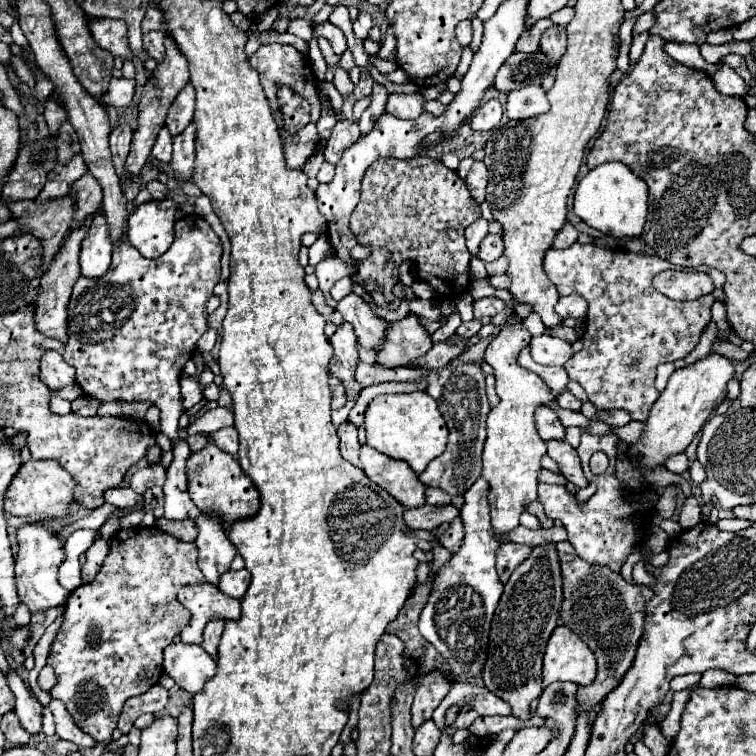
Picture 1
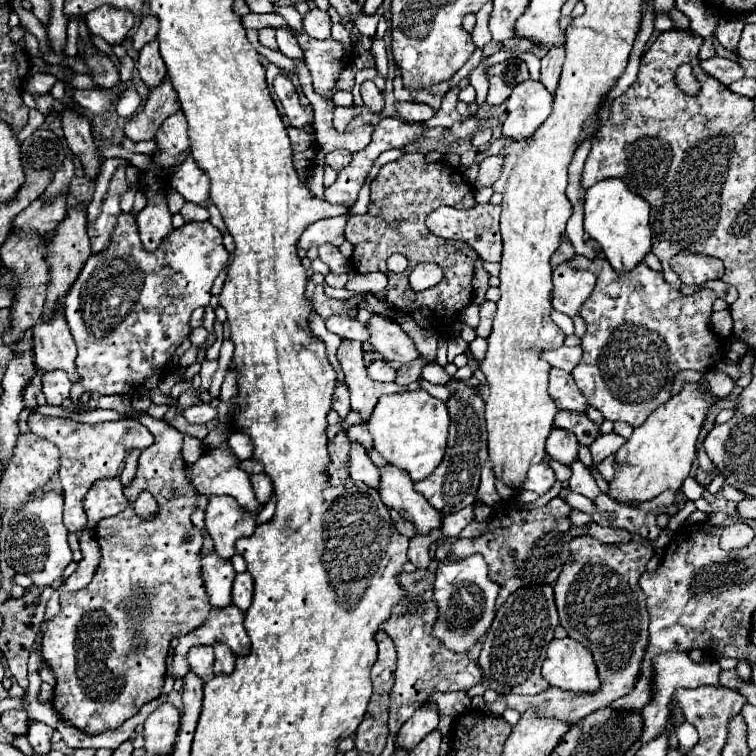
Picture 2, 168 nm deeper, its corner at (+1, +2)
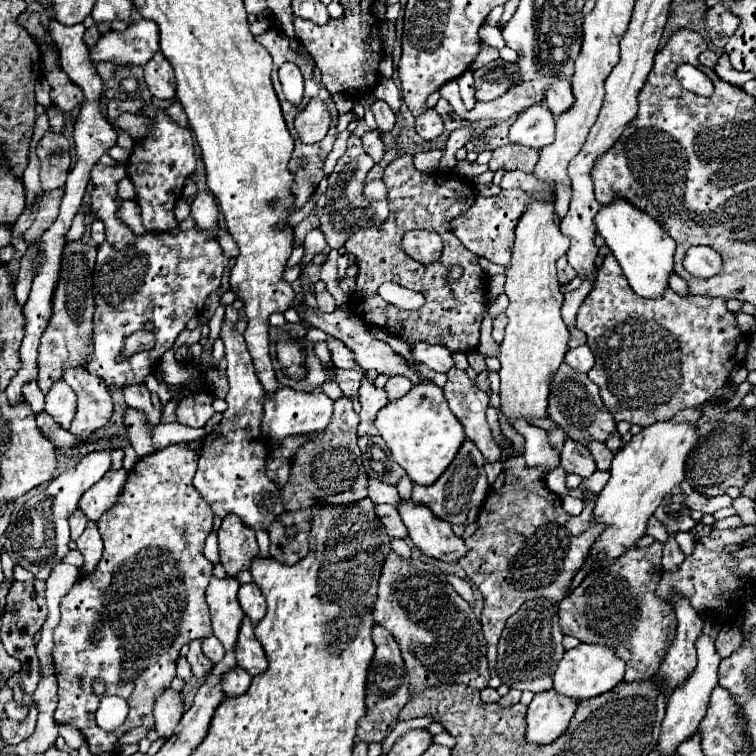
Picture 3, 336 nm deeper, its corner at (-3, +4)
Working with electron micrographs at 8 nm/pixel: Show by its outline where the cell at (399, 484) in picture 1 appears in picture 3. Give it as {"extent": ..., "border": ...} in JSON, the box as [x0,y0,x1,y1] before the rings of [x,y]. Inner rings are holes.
{"extent":[398,502,468,564],"border":[[[400,502],[398,512],[408,528],[410,540],[426,556],[456,564],[468,554],[464,540],[452,532],[452,526],[448,522],[438,520],[430,508],[416,506],[412,502]]]}

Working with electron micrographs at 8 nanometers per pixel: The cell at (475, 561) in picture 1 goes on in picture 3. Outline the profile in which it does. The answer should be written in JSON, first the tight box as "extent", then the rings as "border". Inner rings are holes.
{"extent":[442,368,502,462],"border":[[[456,368],[448,372],[448,382],[442,390],[450,410],[462,422],[466,430],[466,438],[470,438],[478,446],[478,450],[484,454],[486,460],[496,462],[502,452],[492,440],[492,430],[486,422],[488,394],[478,390],[466,372]]]}

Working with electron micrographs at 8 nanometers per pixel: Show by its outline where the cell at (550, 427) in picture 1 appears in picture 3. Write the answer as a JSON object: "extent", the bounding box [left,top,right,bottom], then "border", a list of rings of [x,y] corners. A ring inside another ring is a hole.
{"extent":[560,440,596,478],"border":[[[572,440],[564,442],[560,464],[568,474],[578,474],[582,478],[588,478],[596,472],[596,462],[592,460],[592,454],[582,444],[576,444]]]}

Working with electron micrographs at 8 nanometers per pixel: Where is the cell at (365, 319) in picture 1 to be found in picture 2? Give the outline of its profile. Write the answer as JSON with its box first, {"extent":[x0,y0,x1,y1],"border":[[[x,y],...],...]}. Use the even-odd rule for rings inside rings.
{"extent":[364,314,420,364],"border":[[[374,314],[364,324],[372,344],[372,352],[382,356],[384,360],[398,360],[400,364],[408,364],[420,356],[412,338],[390,318]]]}

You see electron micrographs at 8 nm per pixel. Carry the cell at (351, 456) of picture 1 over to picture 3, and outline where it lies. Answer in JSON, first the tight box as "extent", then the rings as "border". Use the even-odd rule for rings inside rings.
{"extent":[368,480,400,506],"border":[[[370,480],[368,482],[368,492],[370,492],[370,500],[374,504],[392,504],[392,506],[398,506],[400,502],[400,496],[398,496],[398,490],[394,486],[388,486],[380,480]]]}

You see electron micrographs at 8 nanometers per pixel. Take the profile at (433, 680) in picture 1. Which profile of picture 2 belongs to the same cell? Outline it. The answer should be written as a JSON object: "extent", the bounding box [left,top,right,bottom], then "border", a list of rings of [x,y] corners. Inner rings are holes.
{"extent":[396,702,438,750],"border":[[[424,702],[416,708],[412,718],[408,718],[408,722],[404,722],[404,726],[400,728],[396,744],[412,750],[424,738],[424,734],[428,734],[436,726],[438,726],[438,708],[434,702]]]}

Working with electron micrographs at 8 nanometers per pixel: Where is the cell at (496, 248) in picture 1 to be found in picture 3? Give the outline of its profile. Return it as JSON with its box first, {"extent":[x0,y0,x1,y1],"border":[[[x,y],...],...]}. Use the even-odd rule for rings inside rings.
{"extent":[452,190,550,268],"border":[[[502,190],[498,196],[482,198],[478,196],[466,214],[452,220],[452,232],[456,238],[476,256],[482,256],[494,264],[508,268],[512,260],[512,244],[514,244],[514,228],[516,220],[520,220],[528,200],[550,200],[550,192],[540,192],[540,196],[528,196],[528,192],[520,190]]]}

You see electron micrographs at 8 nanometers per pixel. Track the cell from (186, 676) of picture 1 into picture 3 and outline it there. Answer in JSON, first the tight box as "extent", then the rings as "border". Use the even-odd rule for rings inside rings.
{"extent":[202,636,224,662],"border":[[[208,636],[208,638],[204,638],[204,642],[202,642],[202,650],[204,650],[204,654],[208,656],[208,660],[210,662],[220,662],[222,658],[224,658],[224,646],[220,644],[220,640],[216,640],[216,636]]]}

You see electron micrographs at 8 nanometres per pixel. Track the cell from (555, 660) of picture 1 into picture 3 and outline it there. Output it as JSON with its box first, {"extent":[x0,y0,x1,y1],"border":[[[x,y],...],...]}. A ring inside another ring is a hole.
{"extent":[554,644,626,700],"border":[[[580,644],[568,650],[560,660],[554,674],[554,688],[558,694],[564,694],[576,700],[594,698],[612,690],[616,684],[620,684],[624,680],[624,668],[626,668],[624,660],[618,660],[618,656],[610,648],[596,646],[596,644]]]}

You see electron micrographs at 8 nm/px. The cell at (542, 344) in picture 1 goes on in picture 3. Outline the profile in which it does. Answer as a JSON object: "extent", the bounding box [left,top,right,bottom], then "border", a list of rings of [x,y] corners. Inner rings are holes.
{"extent":[564,346,594,372],"border":[[[578,346],[574,350],[568,350],[564,362],[570,364],[576,372],[590,372],[594,366],[594,356],[588,346]]]}

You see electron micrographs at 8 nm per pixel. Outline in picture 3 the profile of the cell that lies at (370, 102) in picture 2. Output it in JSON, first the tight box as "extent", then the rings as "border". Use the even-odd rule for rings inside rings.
{"extent":[370,100,396,132],"border":[[[376,100],[376,102],[370,106],[370,110],[372,110],[374,118],[376,118],[376,126],[378,126],[380,132],[390,132],[390,130],[394,128],[396,118],[394,118],[394,114],[392,114],[392,110],[390,110],[390,106],[388,106],[386,102]]]}

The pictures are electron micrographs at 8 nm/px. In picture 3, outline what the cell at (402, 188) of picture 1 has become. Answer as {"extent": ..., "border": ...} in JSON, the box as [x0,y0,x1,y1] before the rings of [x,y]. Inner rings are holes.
{"extent":[346,154,488,352],"border":[[[404,154],[396,158],[384,170],[384,182],[388,186],[390,216],[382,226],[364,228],[352,234],[346,242],[346,250],[356,256],[358,276],[356,290],[350,294],[348,306],[356,312],[368,326],[380,328],[390,336],[404,338],[408,344],[428,342],[442,344],[452,352],[474,352],[480,340],[480,324],[484,320],[484,300],[488,292],[488,276],[478,266],[478,258],[464,248],[464,244],[450,232],[448,222],[462,216],[476,200],[474,186],[464,178],[450,178],[444,172],[424,174],[416,170],[412,156]],[[414,228],[434,230],[444,236],[444,252],[436,264],[412,266],[412,258],[404,254],[400,242],[404,232]],[[462,264],[464,274],[458,282],[446,278],[448,266]],[[382,282],[396,282],[408,290],[424,294],[424,304],[418,310],[400,310],[378,296],[378,286]]]}

